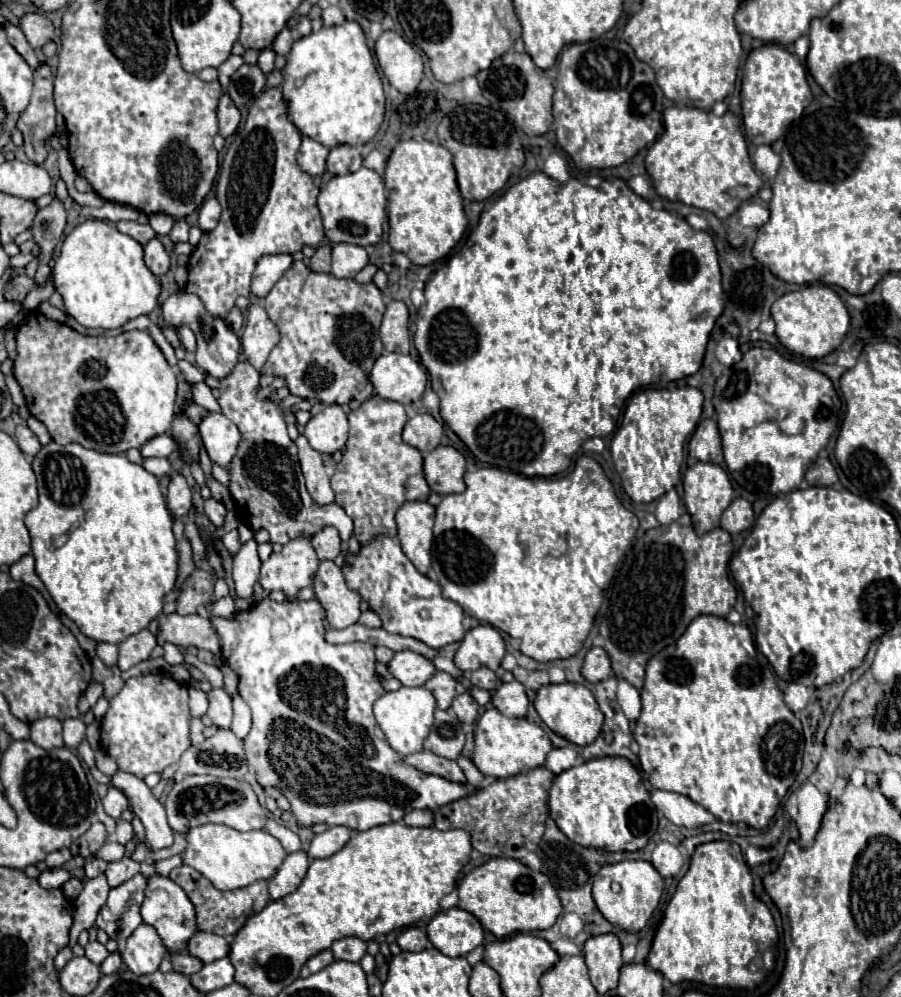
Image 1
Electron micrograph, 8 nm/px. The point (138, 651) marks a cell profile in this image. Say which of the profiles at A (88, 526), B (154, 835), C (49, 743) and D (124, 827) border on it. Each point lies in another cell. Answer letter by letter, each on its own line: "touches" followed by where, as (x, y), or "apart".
A: touches (132, 634)
B: apart
C: apart
D: apart

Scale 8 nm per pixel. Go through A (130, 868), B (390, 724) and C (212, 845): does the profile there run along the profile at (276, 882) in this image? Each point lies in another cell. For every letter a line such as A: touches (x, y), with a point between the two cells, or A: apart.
A: apart
B: apart
C: touches (279, 867)

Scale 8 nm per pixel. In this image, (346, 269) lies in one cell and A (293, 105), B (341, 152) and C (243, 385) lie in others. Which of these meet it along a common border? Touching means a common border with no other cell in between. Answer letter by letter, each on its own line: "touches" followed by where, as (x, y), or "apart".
A: apart
B: apart
C: apart

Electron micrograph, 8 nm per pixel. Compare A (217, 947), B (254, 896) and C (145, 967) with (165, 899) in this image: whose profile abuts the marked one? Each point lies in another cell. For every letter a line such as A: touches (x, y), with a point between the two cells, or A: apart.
A: touches (189, 939)
B: touches (188, 899)
C: touches (157, 934)

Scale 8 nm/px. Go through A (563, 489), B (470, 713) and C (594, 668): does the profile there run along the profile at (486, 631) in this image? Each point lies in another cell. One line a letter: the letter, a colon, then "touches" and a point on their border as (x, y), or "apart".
A: touches (493, 626)
B: apart
C: apart

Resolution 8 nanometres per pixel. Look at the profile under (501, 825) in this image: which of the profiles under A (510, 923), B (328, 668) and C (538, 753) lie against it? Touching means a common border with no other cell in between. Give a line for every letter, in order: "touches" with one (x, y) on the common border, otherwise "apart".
A: touches (506, 857)
B: touches (453, 801)
C: touches (514, 775)

